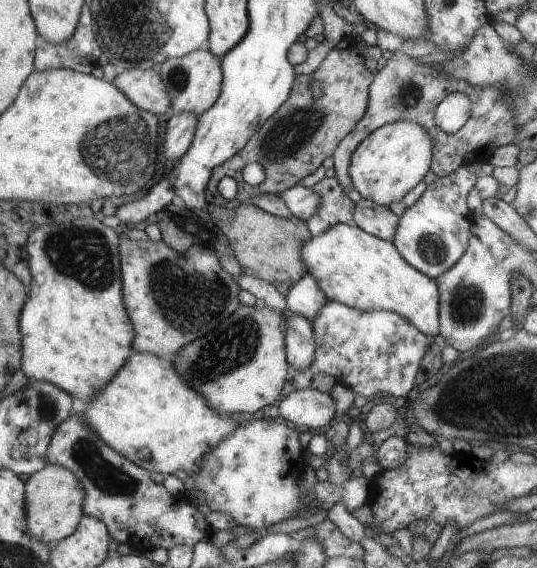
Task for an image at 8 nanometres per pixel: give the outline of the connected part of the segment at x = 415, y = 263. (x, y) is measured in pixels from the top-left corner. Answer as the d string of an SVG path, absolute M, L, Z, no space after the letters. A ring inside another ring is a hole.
M458 166L449 174L437 177L431 184L425 187L423 194L417 200L408 206L398 218L392 239L390 240L397 252L404 261L407 261L413 268L428 277L435 278L442 272L450 269L467 248L468 236L470 233L471 223L473 221L472 213L465 205L465 197L470 188L474 186L477 175L467 166Z

